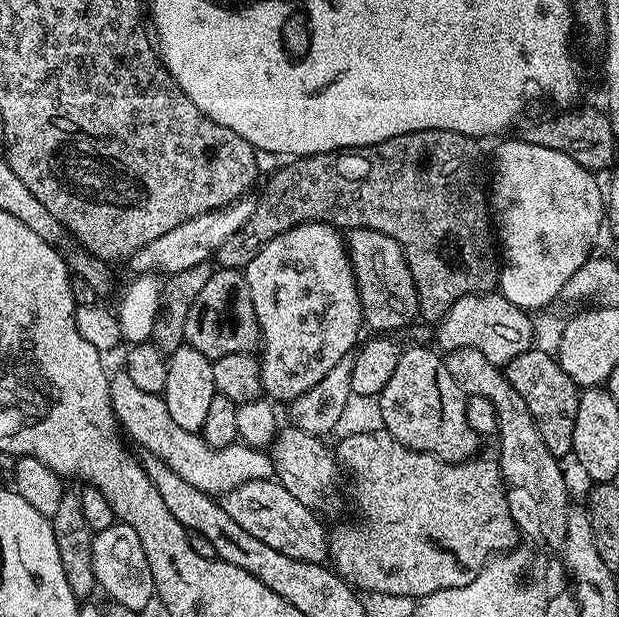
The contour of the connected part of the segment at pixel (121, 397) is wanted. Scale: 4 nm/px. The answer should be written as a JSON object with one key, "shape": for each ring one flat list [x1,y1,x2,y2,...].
{"shape":[[123,368,117,369,117,374,113,373,109,377,108,387,110,404,112,411,116,413,119,429,133,443,136,441,141,446,141,451,158,456,162,464,178,472,178,476,182,476,182,480,189,484,194,484,194,488,213,496,223,496,250,480,273,477,272,459,263,449,245,444,210,448,210,444,206,444,199,433,186,432,186,428,181,428,175,420,170,420,170,408,166,408,163,397,142,392,142,388,136,387,134,380,130,380]]}

